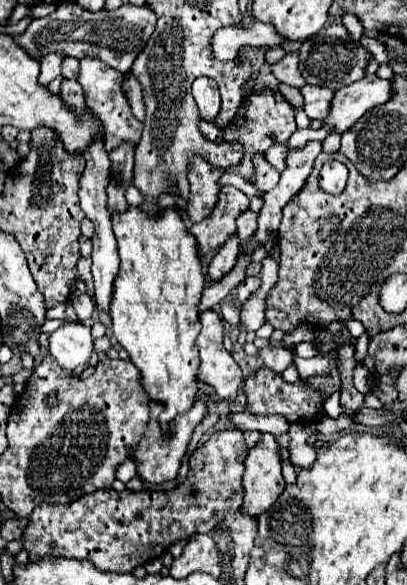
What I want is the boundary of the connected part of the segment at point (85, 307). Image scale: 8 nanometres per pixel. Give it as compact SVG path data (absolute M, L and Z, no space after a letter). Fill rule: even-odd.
M88 294L74 296L70 304L74 306L74 310L76 310L76 314L78 314L80 320L88 320L90 314L92 314L92 310L94 310L94 302L92 302L92 298Z

